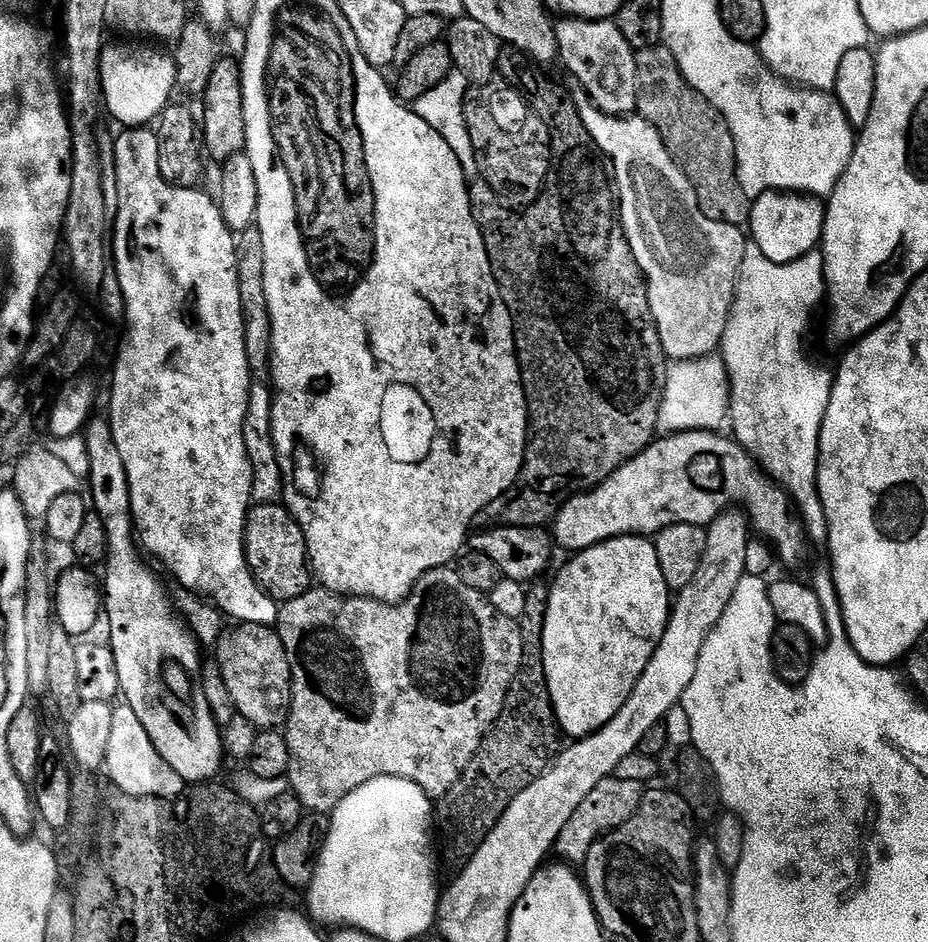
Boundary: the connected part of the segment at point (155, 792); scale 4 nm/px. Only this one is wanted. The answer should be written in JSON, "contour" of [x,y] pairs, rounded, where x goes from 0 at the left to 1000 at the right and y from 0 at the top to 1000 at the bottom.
{"contour":[[[130,746],[123,752],[119,782],[116,785],[113,818],[125,831],[124,838],[142,845],[163,845],[173,848],[193,848],[200,839],[197,826],[170,800],[159,771],[143,752]]]}

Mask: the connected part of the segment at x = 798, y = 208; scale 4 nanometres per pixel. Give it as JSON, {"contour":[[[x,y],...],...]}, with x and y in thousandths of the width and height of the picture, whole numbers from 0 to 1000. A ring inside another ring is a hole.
{"contour":[[[827,204],[810,212],[809,254],[835,280],[850,280],[880,266],[888,249],[890,221],[880,209],[861,204]]]}

